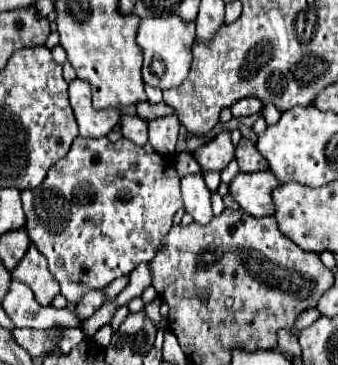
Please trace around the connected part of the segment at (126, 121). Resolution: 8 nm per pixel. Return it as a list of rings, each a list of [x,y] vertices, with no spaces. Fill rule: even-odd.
[[[124,115],[120,119],[120,131],[122,131],[122,137],[130,139],[136,145],[144,145],[148,141],[146,139],[146,121],[140,117]]]

